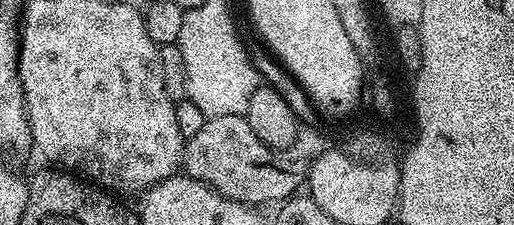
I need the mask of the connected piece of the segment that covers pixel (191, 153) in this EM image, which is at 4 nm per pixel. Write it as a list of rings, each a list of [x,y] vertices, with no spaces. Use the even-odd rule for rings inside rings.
[[[219,115],[210,117],[196,135],[185,143],[183,169],[188,176],[209,185],[219,195],[245,205],[262,207],[268,201],[284,202],[302,188],[303,177],[293,165],[269,161],[271,150],[258,139],[245,117]]]

